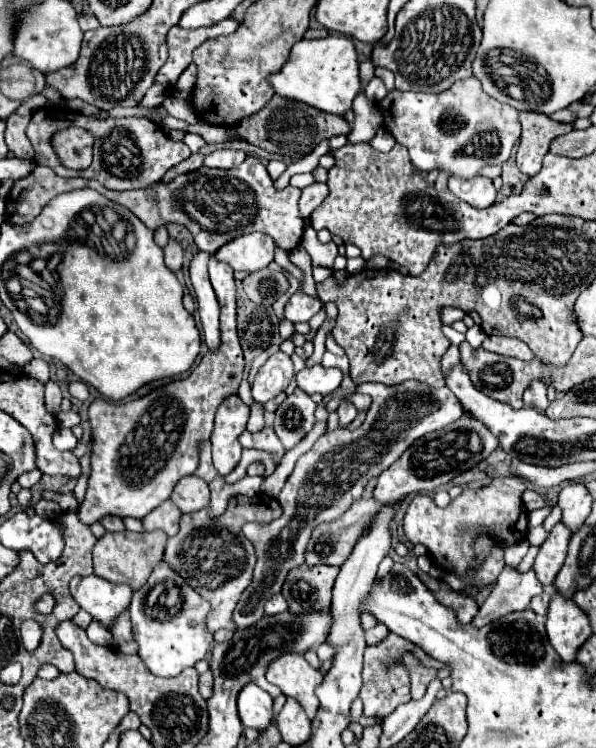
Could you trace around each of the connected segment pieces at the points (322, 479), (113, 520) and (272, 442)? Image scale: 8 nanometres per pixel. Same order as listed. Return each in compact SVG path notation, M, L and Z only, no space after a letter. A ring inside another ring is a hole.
M405 381L393 387L363 383L355 385L355 393L367 393L373 397L373 409L369 409L363 425L355 431L337 429L319 437L313 449L299 457L293 473L287 477L285 487L279 493L283 515L271 523L247 523L243 527L245 537L255 547L257 565L251 585L243 591L233 613L233 621L239 631L265 617L265 601L281 591L285 577L293 567L305 563L305 547L313 529L341 517L355 501L359 501L359 497L363 497L367 481L381 475L393 461L397 461L415 439L431 431L445 429L463 417L461 403L447 387L433 389L431 393L431 389L419 381Z
M105 516L100 522L109 532L119 532L125 529L122 518L117 516ZM116 525L117 528L115 528Z
M265 427L259 433L243 433L243 447L255 447L255 449L263 449L263 451L271 451L273 455L277 455L277 459L283 457L285 449L279 441L279 437L275 435L273 427Z

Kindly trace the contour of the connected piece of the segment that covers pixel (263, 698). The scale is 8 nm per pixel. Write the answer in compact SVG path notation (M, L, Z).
M255 683L245 685L237 697L237 709L239 709L241 723L245 727L255 727L259 731L265 731L273 715L271 705L273 705L273 699L269 697L267 691L263 691Z

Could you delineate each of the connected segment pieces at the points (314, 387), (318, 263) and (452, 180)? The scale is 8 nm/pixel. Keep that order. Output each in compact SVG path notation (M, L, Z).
M317 363L313 367L305 367L299 373L295 373L297 387L309 395L333 393L341 385L341 379L343 379L343 373L339 369L323 367L321 363Z
M309 225L304 230L301 243L311 256L313 267L333 269L337 257L337 245L333 245L333 241L323 245L317 238L317 232Z
M477 175L477 177L471 177L471 179L459 179L459 177L449 177L449 191L463 199L465 203L473 205L473 207L489 207L495 203L495 187L491 183L489 177L483 177L483 175Z

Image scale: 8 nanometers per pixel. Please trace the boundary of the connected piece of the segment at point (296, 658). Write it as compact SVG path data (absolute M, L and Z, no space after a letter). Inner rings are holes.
M285 653L283 657L277 657L269 663L265 675L269 683L277 685L283 691L283 695L297 699L307 711L309 719L315 717L315 711L319 707L315 689L323 681L323 675L313 669L301 653Z

